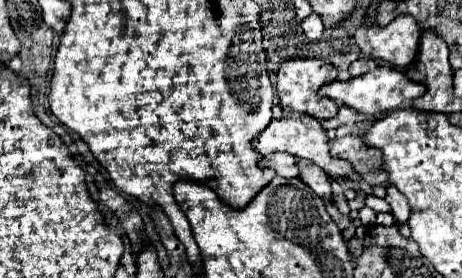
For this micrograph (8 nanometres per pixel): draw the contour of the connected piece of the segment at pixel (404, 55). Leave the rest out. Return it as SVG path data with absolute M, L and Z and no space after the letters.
M399 16L385 28L377 24L359 26L353 40L367 58L381 58L393 66L407 68L411 62L415 62L415 54L419 50L419 34L421 30L415 18Z

